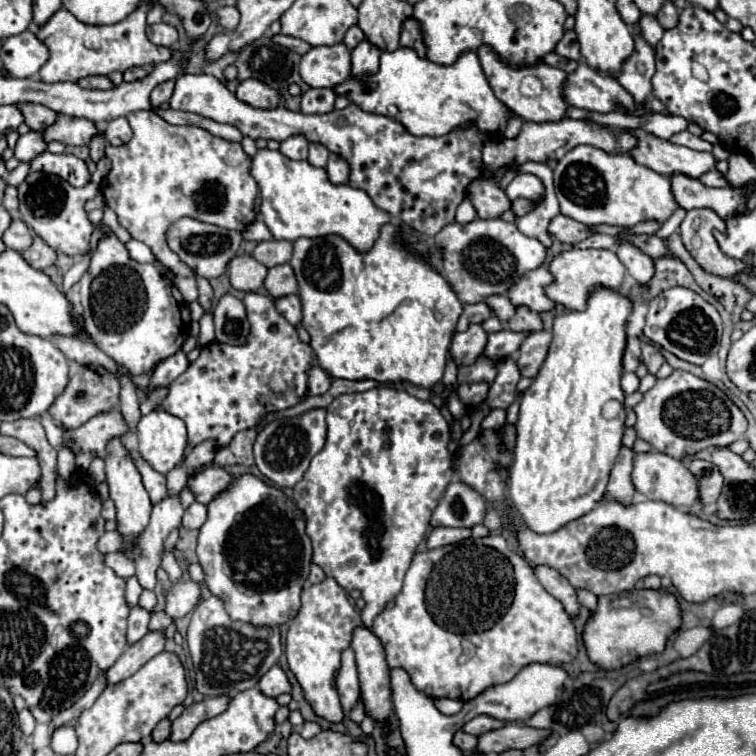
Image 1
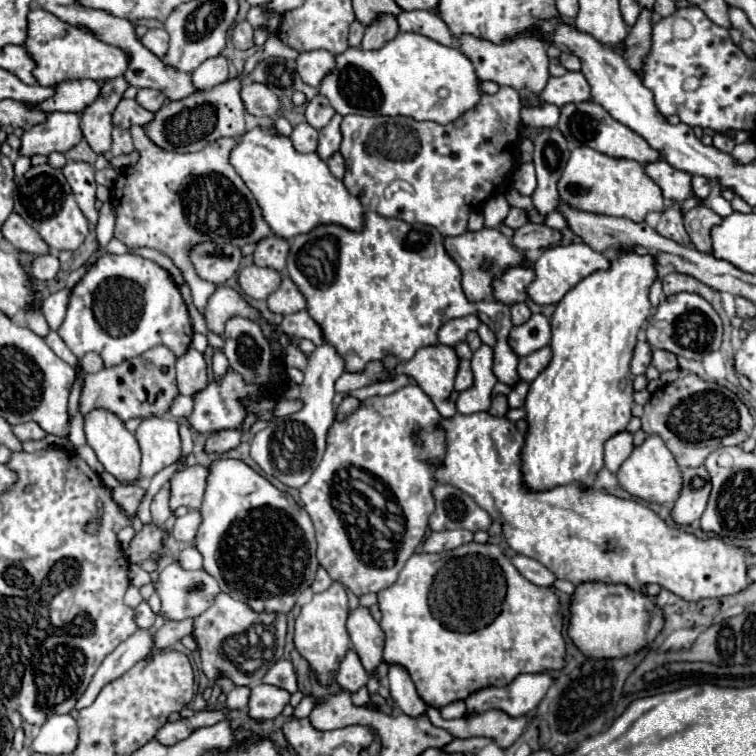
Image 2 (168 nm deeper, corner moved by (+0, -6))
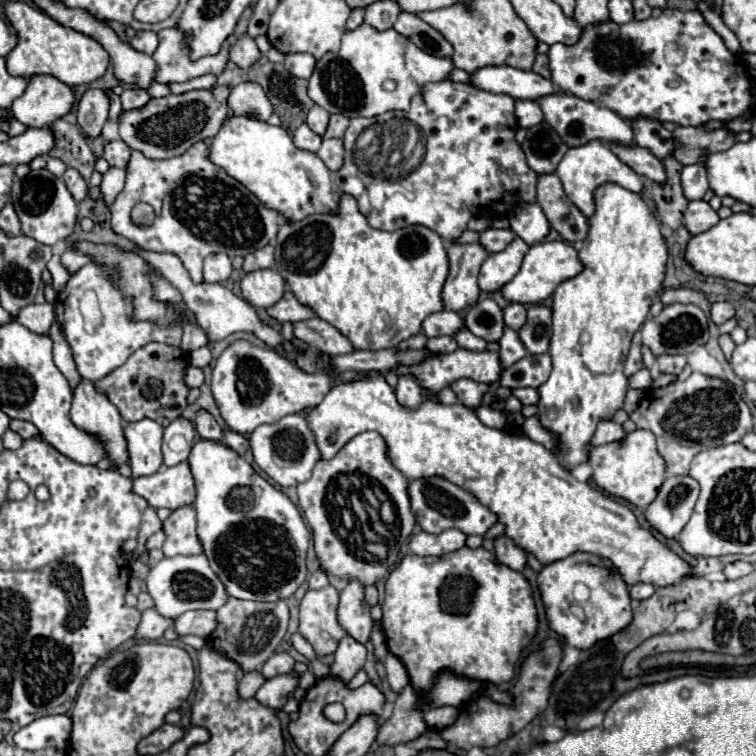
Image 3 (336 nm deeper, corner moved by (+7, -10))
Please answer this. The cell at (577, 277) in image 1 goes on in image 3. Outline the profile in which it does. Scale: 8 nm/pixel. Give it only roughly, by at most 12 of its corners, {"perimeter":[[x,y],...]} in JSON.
{"perimeter":[[568,242],[530,246],[500,288],[508,302],[540,304],[582,270]]}

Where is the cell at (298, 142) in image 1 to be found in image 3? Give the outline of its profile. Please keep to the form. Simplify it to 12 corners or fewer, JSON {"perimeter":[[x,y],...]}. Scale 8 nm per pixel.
{"perimeter":[[302,124],[294,132],[294,144],[318,152],[322,138]]}

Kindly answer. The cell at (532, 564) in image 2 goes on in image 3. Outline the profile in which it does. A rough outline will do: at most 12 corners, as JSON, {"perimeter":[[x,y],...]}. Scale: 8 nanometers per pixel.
{"perimeter":[[504,534],[494,538],[500,564],[518,572],[526,566],[526,552]]}

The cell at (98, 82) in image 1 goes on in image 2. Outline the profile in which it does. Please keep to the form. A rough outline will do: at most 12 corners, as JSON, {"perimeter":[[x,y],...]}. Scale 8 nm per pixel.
{"perimeter":[[69,80],[41,102],[43,112],[83,112],[101,94],[95,80]]}

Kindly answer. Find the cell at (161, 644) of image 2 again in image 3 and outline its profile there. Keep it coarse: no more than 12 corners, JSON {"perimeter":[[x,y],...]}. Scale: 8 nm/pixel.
{"perimeter":[[190,610],[176,622],[178,634],[208,638],[216,610]]}

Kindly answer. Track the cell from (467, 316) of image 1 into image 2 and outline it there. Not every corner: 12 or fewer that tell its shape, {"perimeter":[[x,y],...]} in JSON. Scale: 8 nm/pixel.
{"perimeter":[[475,314],[449,320],[439,330],[439,342],[455,348],[477,330]]}

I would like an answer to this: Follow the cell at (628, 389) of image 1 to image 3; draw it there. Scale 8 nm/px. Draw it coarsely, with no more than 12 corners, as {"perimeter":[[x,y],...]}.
{"perimeter":[[640,368],[630,376],[630,388],[640,390],[652,384],[650,370]]}

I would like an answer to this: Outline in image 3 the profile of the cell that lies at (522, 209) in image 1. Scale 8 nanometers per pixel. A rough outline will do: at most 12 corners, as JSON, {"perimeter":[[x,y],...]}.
{"perimeter":[[550,124],[528,128],[522,150],[536,174],[550,174],[568,146]]}

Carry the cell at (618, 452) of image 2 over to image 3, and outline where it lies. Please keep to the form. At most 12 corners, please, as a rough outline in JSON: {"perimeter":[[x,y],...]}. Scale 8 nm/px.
{"perimeter":[[600,420],[590,444],[608,444],[624,438],[614,420]]}

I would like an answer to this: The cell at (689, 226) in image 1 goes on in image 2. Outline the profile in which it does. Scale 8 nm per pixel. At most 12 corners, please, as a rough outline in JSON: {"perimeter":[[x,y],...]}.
{"perimeter":[[707,206],[683,216],[685,230],[699,252],[713,254],[711,228],[721,216]]}

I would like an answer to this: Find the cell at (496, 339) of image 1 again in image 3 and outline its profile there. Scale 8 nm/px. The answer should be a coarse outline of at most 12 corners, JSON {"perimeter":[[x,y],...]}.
{"perimeter":[[530,306],[518,334],[530,354],[548,352],[550,308]]}

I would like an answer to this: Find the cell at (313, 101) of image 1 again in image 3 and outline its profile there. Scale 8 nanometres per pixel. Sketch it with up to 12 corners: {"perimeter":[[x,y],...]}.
{"perimeter":[[314,106],[306,124],[322,136],[330,114]]}

